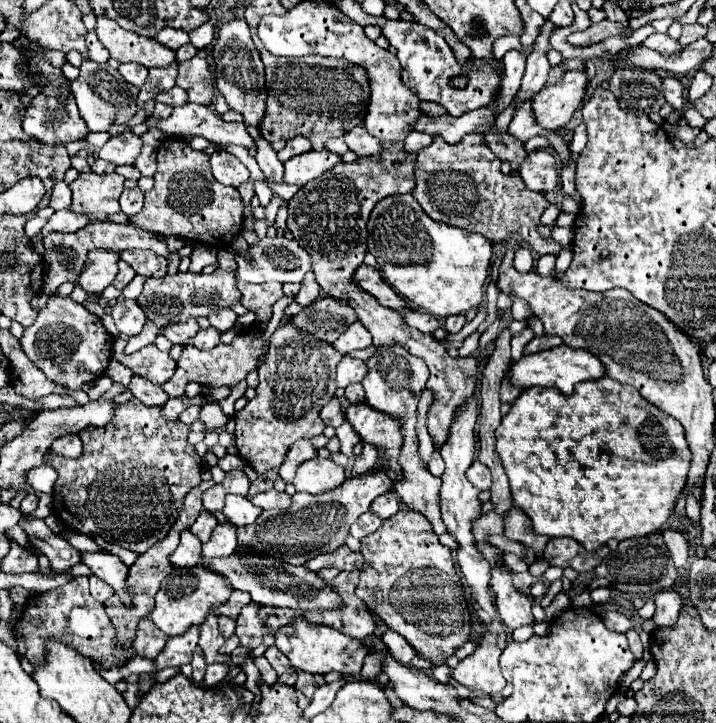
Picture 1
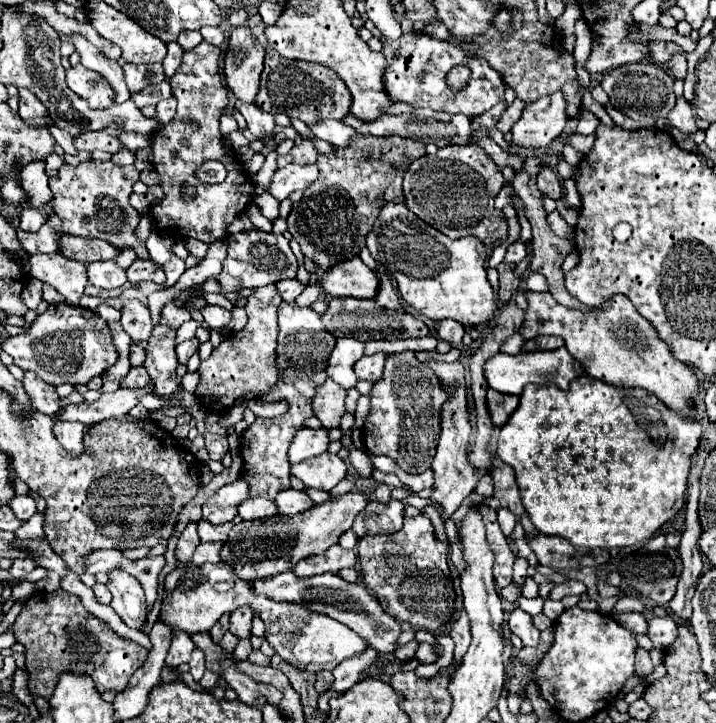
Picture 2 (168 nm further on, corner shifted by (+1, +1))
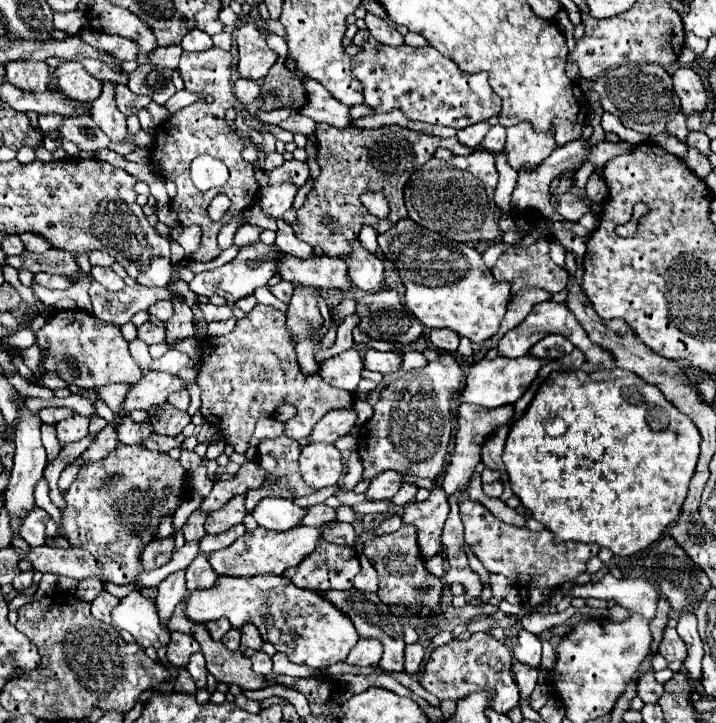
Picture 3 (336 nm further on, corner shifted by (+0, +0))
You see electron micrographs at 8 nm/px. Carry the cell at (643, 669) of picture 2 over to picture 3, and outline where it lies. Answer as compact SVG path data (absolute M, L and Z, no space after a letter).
M647 671L645 675L641 675L635 683L637 687L637 695L645 701L645 703L657 703L657 699L663 695L663 685L657 683L655 679L655 673L653 671Z

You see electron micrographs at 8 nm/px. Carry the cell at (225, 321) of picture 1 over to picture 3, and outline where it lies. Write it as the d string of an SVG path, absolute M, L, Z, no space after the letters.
M201 303L199 307L201 307L203 317L205 317L207 323L209 323L209 321L227 321L227 319L233 317L231 307L227 307L227 305L217 307L217 305L211 305L211 303Z

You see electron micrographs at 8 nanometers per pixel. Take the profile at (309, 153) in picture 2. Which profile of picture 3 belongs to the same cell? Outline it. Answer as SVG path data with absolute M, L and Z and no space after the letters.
M291 159L291 161L285 161L281 167L273 169L269 173L269 183L279 183L279 181L293 181L295 185L303 185L309 177L309 167L305 161L297 161L297 159Z

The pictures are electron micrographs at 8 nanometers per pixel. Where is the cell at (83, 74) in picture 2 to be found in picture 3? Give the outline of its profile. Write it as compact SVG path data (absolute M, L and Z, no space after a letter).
M77 61L59 65L53 75L57 79L57 89L75 101L81 101L81 103L89 101L91 103L101 93L99 81L93 75L89 75L83 69L83 65Z

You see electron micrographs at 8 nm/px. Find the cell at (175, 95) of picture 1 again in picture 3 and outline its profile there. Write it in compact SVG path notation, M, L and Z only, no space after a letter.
M127 85L117 87L117 107L125 117L135 115L141 107L147 107L149 103L151 103L149 95L135 95Z

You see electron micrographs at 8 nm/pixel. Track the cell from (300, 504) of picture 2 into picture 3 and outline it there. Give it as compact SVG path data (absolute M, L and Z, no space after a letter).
M319 503L319 505L313 505L313 507L307 507L307 513L303 517L303 525L323 525L327 521L335 519L335 511L331 507L327 507L325 503Z

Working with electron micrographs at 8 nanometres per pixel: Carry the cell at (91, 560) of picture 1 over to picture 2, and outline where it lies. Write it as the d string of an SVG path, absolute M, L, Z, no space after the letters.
M114 570L110 572L108 588L114 596L110 606L122 618L122 622L128 628L144 630L148 622L148 606L140 582L122 570Z

